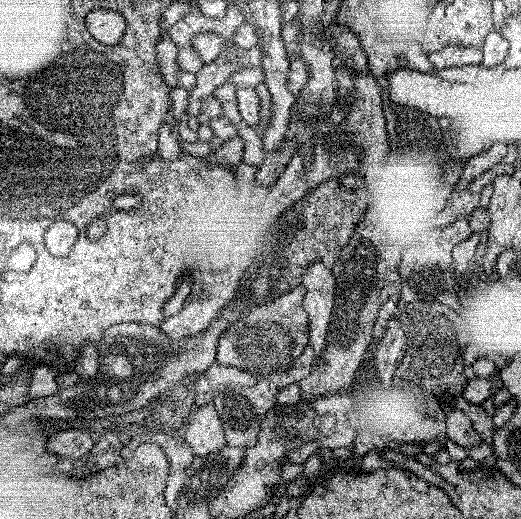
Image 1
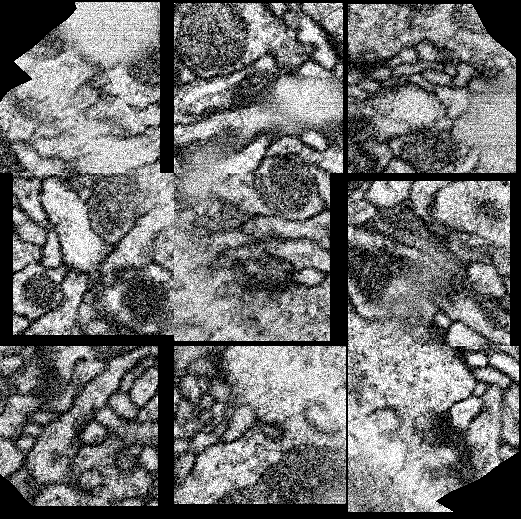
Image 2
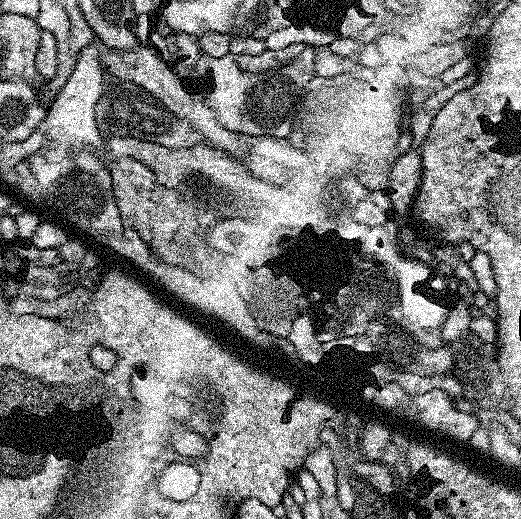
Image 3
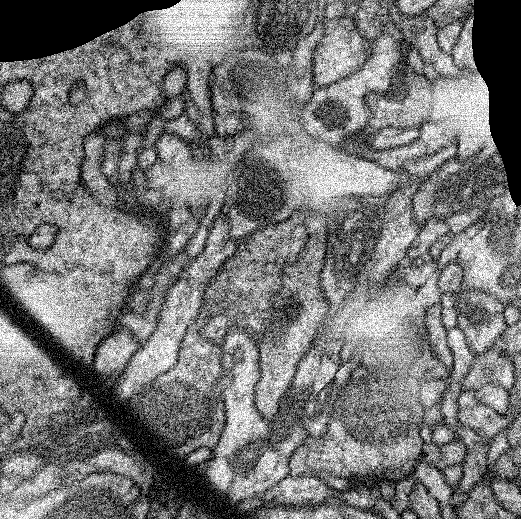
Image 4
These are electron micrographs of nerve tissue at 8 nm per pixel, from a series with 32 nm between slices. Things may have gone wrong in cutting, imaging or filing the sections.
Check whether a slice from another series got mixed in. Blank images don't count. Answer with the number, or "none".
none

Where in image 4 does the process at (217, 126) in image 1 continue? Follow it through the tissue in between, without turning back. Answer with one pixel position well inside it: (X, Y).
(160, 173)

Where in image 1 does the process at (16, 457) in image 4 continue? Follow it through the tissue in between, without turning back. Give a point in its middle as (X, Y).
(70, 444)

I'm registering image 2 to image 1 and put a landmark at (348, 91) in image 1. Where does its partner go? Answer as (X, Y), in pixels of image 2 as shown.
(123, 286)

